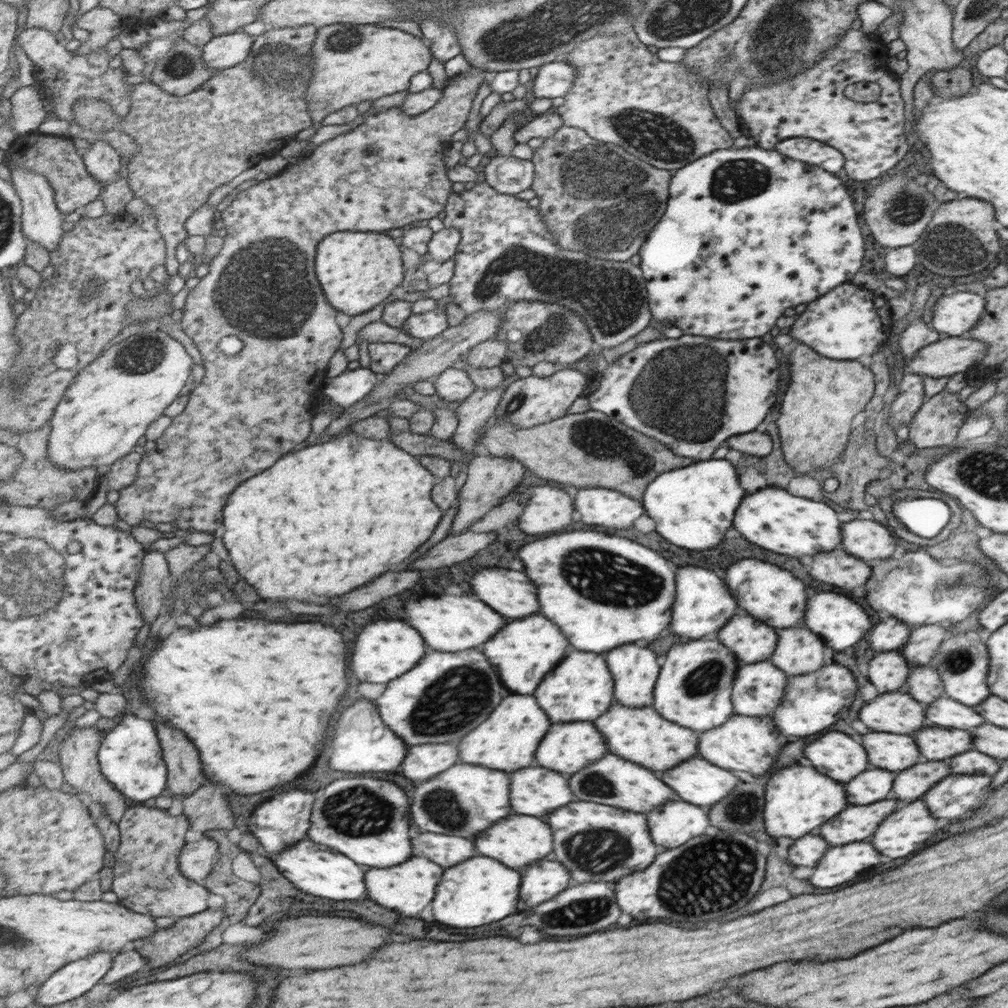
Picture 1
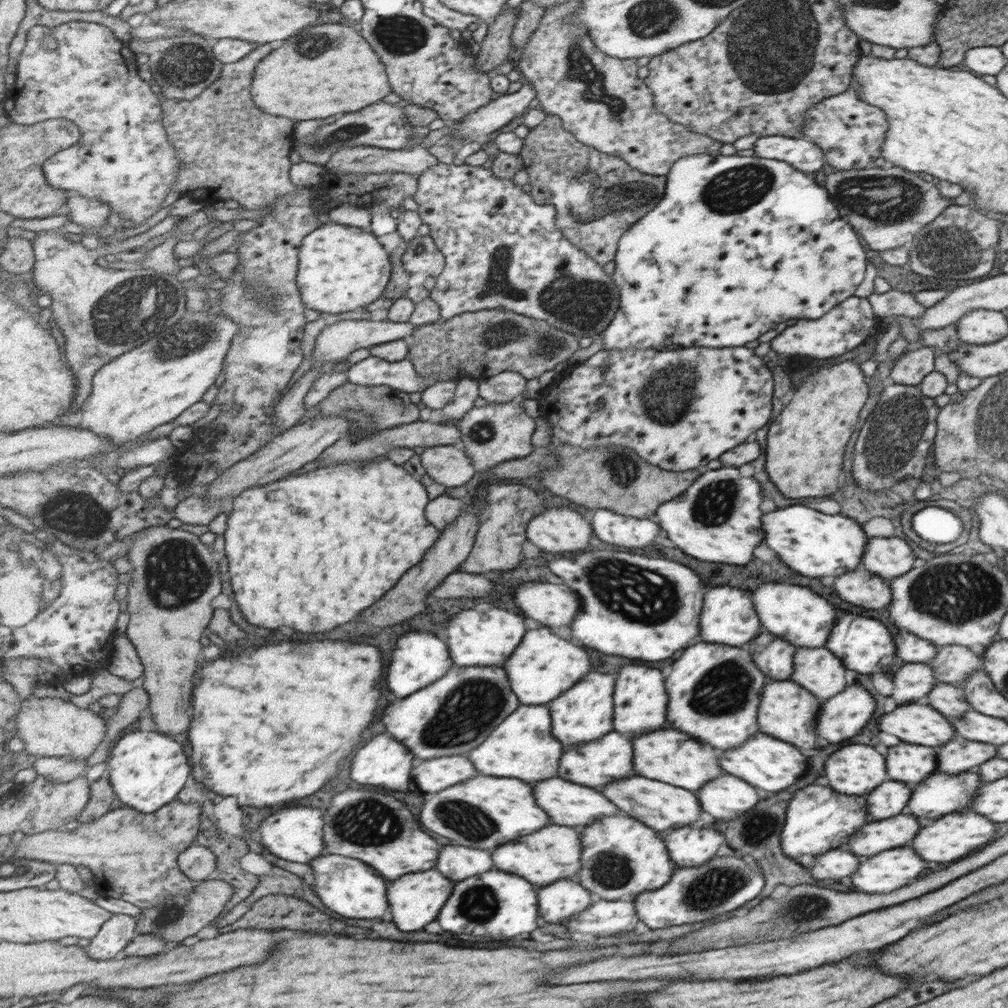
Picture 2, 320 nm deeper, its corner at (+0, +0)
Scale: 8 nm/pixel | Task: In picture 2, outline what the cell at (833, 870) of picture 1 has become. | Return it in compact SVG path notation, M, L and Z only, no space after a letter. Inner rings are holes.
M901 846L861 862L855 876L851 876L851 886L859 892L891 892L913 882L925 870L927 862L923 862L913 848Z

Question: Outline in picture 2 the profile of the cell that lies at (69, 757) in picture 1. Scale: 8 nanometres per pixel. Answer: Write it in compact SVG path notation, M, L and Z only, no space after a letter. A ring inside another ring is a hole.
M30 696L22 702L21 711L13 718L15 736L22 739L24 747L37 756L89 758L93 750L105 740L107 720L87 708L79 708L73 702L57 697L37 698Z

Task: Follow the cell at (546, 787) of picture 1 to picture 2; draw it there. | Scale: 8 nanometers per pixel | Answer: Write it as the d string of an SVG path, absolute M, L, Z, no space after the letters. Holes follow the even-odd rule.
M551 778L551 780L543 780L535 786L535 798L539 800L539 806L545 808L545 812L553 818L553 822L557 825L567 825L570 827L585 826L585 824L593 824L595 820L603 818L603 816L611 816L617 814L617 808L603 798L599 792L585 788L581 784L573 784L569 780L563 778Z

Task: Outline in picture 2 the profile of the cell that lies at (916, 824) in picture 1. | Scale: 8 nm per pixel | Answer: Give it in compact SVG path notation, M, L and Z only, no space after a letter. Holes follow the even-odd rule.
M953 812L953 814L947 814L947 816L935 818L933 822L927 822L927 826L919 830L919 836L913 838L911 846L927 862L953 862L957 858L963 858L963 856L971 854L973 850L977 850L977 846L983 846L983 844L991 842L993 836L1001 833L999 832L999 828L1001 828L1001 832L1004 830L1003 825L991 822L988 818L983 818L983 816L961 814L961 812L955 814Z

